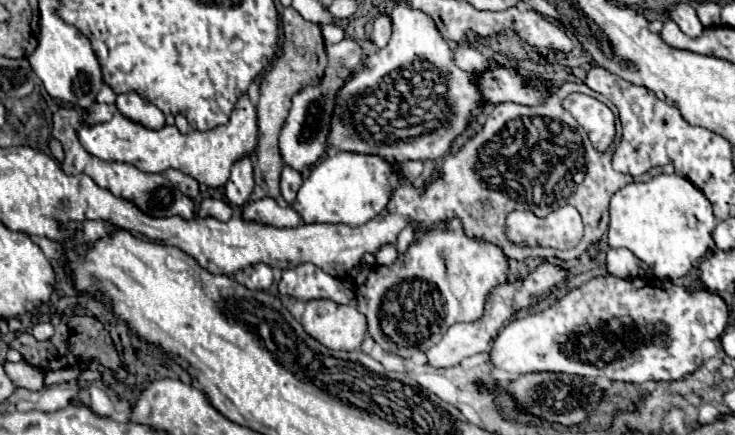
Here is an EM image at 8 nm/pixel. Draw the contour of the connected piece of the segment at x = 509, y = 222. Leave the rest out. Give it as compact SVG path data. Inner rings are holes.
M560 206L552 214L538 218L532 212L512 212L506 218L506 238L518 246L550 246L558 250L574 248L582 234L584 224L574 206Z

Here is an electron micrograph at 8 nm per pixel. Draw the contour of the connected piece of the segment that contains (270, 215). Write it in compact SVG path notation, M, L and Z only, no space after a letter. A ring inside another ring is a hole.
M262 198L258 202L248 202L242 208L244 218L256 218L256 222L268 222L268 226L298 226L302 220L292 208L282 208L276 200L272 198Z

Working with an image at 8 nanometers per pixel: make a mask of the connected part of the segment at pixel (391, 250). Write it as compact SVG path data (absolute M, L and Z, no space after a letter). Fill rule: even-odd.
M392 244L382 246L382 248L378 250L378 254L376 254L378 264L386 264L386 266L390 266L396 258L398 258L398 252L396 252L396 246L392 246Z

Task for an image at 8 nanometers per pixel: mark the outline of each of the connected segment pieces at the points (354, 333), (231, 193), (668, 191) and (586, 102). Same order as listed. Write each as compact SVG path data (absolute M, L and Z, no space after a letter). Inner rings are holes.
M332 300L306 302L300 324L322 346L332 350L358 350L366 336L366 318L354 306L342 306Z
M252 156L240 158L232 166L232 176L226 184L226 196L232 206L244 206L250 198L250 192L254 188L254 174L252 174Z
M660 174L646 184L632 182L622 190L618 190L610 202L610 232L608 232L610 246L632 250L642 262L646 262L652 268L654 276L662 280L678 280L686 276L692 268L696 268L706 254L710 258L716 250L716 244L712 240L714 228L716 228L716 218L712 214L712 204L692 182L688 182L678 174L672 176Z
M570 94L564 100L564 108L586 130L596 150L606 152L610 148L616 134L616 126L614 126L614 114L606 104L586 94Z

